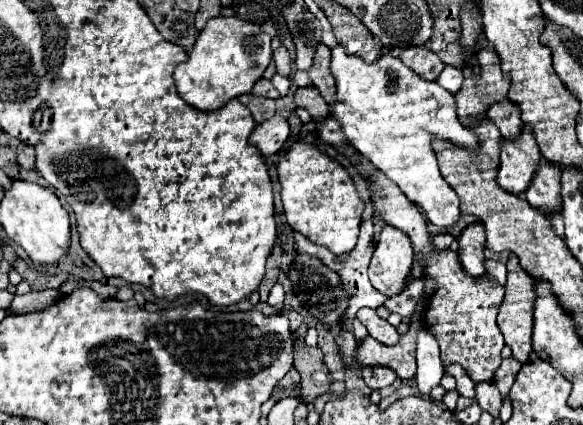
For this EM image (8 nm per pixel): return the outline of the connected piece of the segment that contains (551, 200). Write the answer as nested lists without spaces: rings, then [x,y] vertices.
[[[541,160],[533,184],[527,190],[527,202],[541,210],[543,214],[559,214],[561,212],[561,170],[545,160]]]

